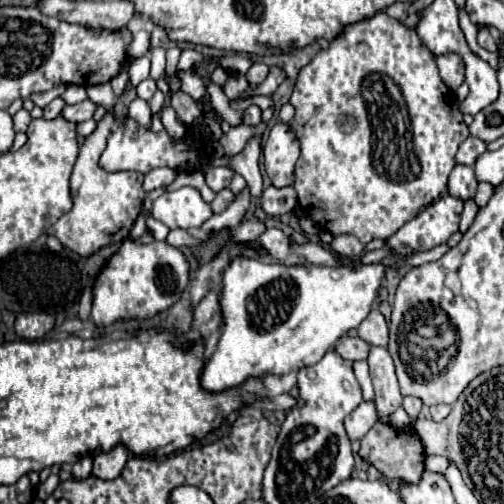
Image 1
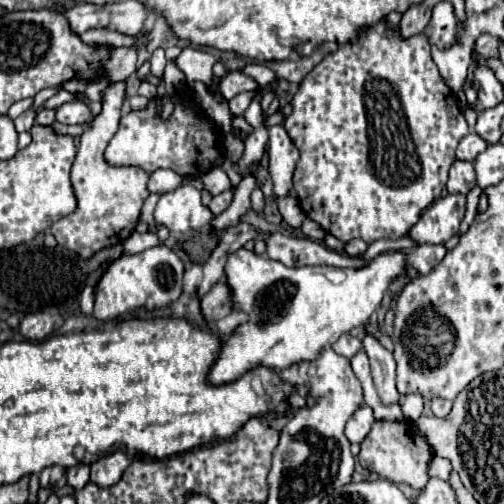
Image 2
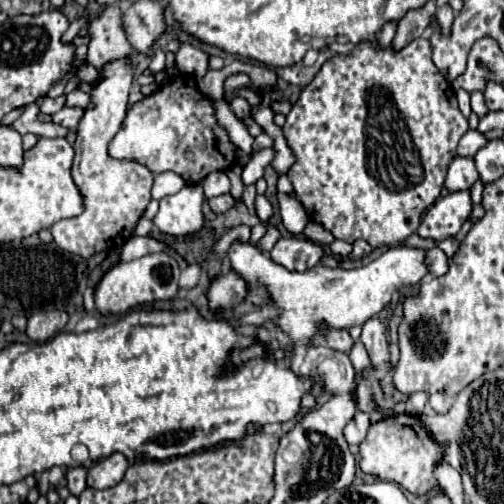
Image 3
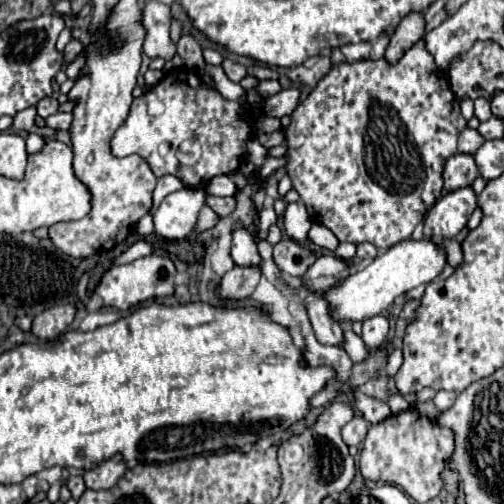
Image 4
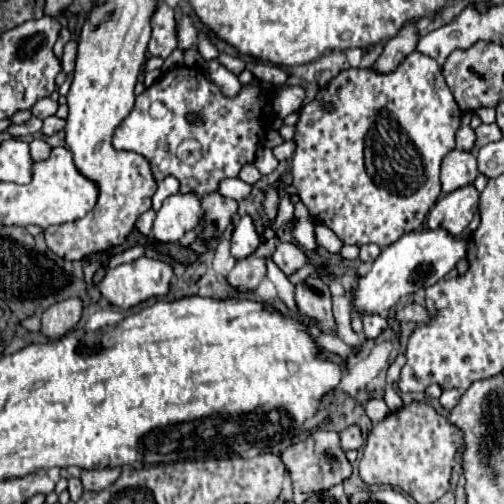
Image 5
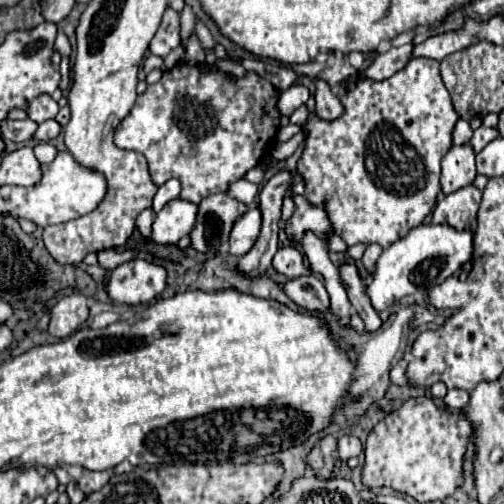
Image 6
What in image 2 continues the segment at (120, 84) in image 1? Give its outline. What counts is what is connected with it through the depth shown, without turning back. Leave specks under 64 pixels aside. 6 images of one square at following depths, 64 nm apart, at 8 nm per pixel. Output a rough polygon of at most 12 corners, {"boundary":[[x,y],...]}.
{"boundary":[[112,48],[102,68],[112,84],[136,72],[134,48]]}

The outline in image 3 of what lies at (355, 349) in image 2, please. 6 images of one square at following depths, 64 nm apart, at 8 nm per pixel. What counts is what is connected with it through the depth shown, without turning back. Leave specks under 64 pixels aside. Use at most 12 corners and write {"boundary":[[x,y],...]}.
{"boundary":[[328,330],[324,340],[332,350],[350,354],[354,338],[348,330]]}

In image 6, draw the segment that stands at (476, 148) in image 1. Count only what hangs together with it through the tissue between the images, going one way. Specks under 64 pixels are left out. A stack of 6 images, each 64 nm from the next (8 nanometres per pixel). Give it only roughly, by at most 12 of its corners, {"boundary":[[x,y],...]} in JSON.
{"boundary":[[458,120],[454,144],[468,144],[472,128],[468,120]]}

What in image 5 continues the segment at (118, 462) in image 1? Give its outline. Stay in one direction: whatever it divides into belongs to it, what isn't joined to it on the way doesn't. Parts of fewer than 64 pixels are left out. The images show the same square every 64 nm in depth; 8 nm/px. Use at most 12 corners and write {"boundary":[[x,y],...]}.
{"boundary":[[122,468],[82,470],[84,490],[104,490]]}

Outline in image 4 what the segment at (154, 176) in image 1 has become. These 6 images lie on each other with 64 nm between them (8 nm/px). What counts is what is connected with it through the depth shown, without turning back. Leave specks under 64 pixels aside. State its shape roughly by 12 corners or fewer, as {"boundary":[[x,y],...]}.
{"boundary":[[162,176],[154,188],[158,206],[168,194],[184,188],[176,176]]}

